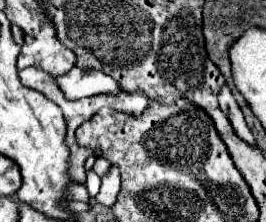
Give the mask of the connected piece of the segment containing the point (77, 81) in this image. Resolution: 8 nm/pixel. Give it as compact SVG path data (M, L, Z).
M71 68L67 74L57 76L57 86L63 90L65 98L69 100L81 100L87 96L95 94L109 94L109 92L121 92L119 84L103 74L101 70L81 70L81 68Z

